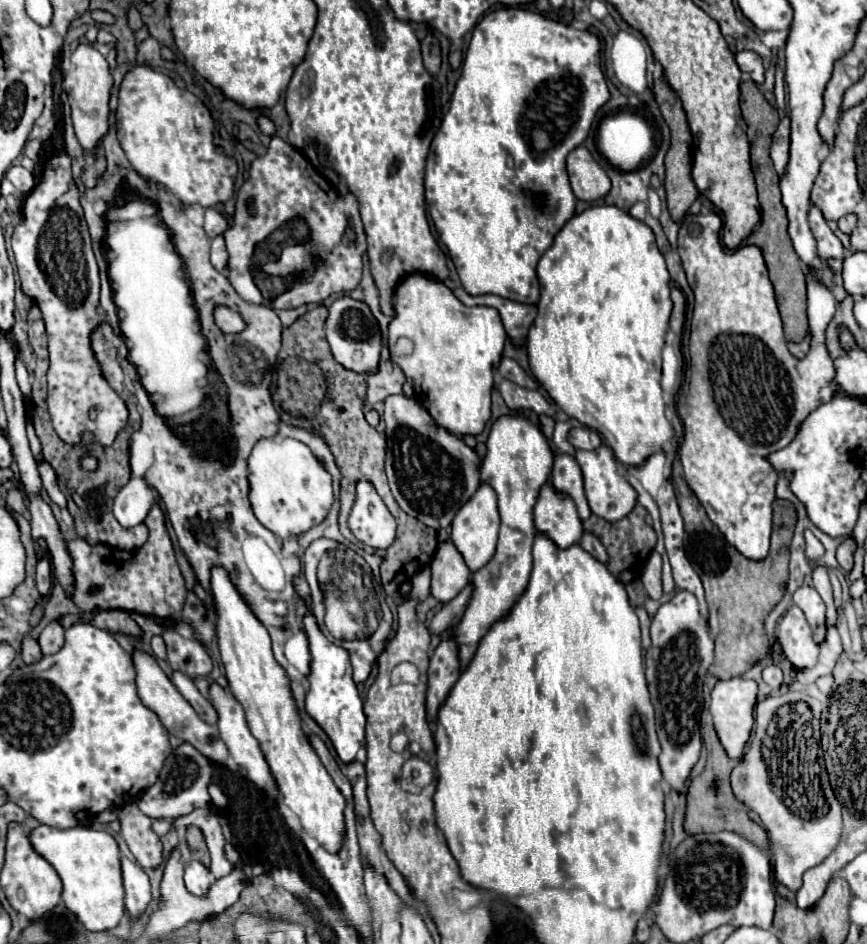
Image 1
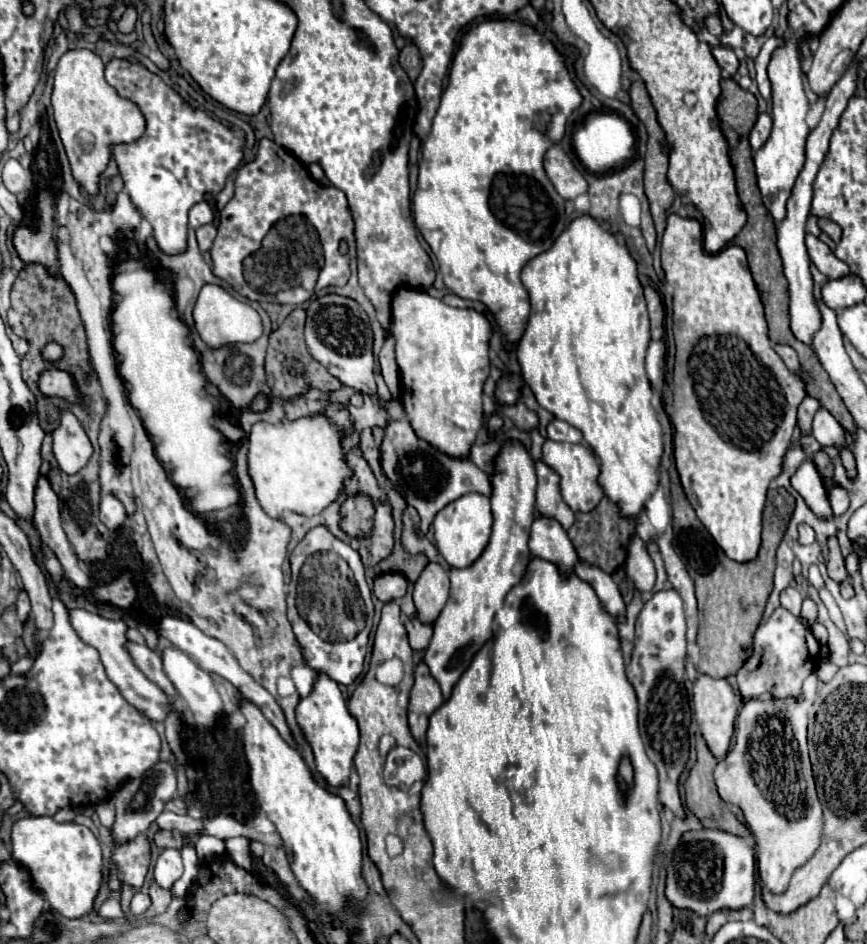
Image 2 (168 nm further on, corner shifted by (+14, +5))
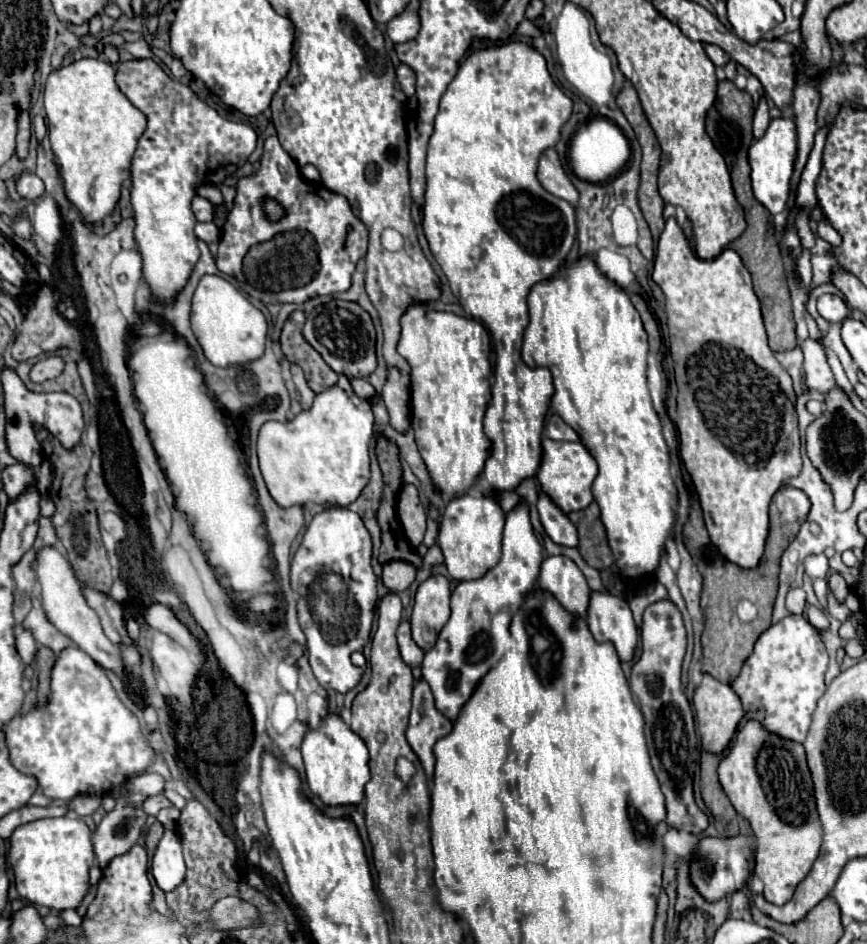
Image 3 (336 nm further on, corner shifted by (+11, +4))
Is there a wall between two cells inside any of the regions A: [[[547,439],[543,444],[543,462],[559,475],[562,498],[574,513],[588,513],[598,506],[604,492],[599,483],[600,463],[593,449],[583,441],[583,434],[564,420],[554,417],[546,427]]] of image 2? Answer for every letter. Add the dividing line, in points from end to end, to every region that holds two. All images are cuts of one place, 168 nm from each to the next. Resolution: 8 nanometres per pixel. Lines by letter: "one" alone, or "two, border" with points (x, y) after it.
A: two, border (547, 439), (565, 441), (583, 442)

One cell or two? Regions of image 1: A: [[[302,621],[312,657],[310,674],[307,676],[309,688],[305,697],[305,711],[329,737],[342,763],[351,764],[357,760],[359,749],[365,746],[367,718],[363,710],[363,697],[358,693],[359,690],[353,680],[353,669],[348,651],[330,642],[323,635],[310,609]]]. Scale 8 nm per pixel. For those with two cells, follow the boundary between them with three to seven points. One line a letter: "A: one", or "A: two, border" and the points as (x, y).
A: one

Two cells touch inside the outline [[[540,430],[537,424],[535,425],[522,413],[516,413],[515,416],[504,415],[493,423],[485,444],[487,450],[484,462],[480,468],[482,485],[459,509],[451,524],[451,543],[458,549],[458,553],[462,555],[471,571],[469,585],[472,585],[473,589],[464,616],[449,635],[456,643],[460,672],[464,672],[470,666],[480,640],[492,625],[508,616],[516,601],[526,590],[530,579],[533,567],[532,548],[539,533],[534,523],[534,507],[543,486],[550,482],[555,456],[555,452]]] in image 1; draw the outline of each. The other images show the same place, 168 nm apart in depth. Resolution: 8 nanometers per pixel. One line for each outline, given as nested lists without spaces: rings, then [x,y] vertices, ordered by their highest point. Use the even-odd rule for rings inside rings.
[[[522,413],[504,415],[493,423],[485,444],[487,450],[480,474],[483,483],[490,485],[497,495],[501,527],[495,555],[482,569],[471,573],[471,598],[464,616],[449,635],[456,643],[460,672],[470,666],[480,640],[492,625],[508,616],[530,579],[532,548],[539,533],[534,523],[534,507],[543,486],[550,482],[555,456],[540,430]]]
[[[482,482],[472,498],[456,513],[451,524],[451,543],[458,549],[458,553],[462,555],[471,573],[482,569],[495,555],[499,527],[501,527],[501,519],[497,505],[497,495],[490,485]]]

